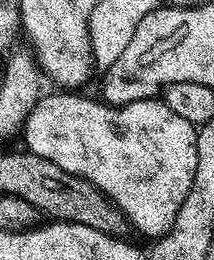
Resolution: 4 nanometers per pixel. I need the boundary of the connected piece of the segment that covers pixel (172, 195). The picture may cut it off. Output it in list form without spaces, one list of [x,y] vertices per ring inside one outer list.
[[[55,92],[59,94],[48,93],[40,98],[39,103],[33,108],[33,112],[28,116],[26,122],[21,127],[21,135],[23,134],[23,142],[28,151],[37,156],[41,156],[45,160],[49,160],[53,164],[57,164],[57,168],[65,168],[65,172],[69,172],[73,176],[81,176],[85,180],[89,180],[89,184],[93,184],[102,194],[111,199],[127,217],[128,223],[132,227],[135,226],[143,234],[151,234],[150,236],[162,236],[167,233],[167,229],[173,224],[173,220],[177,216],[177,212],[181,208],[181,204],[185,200],[185,196],[189,196],[191,185],[195,179],[197,172],[197,140],[195,139],[197,130],[189,120],[182,119],[177,112],[173,112],[158,97],[139,98],[136,102],[130,102],[125,105],[116,105],[115,107],[104,106],[94,102],[91,98],[82,98],[79,92]]]

